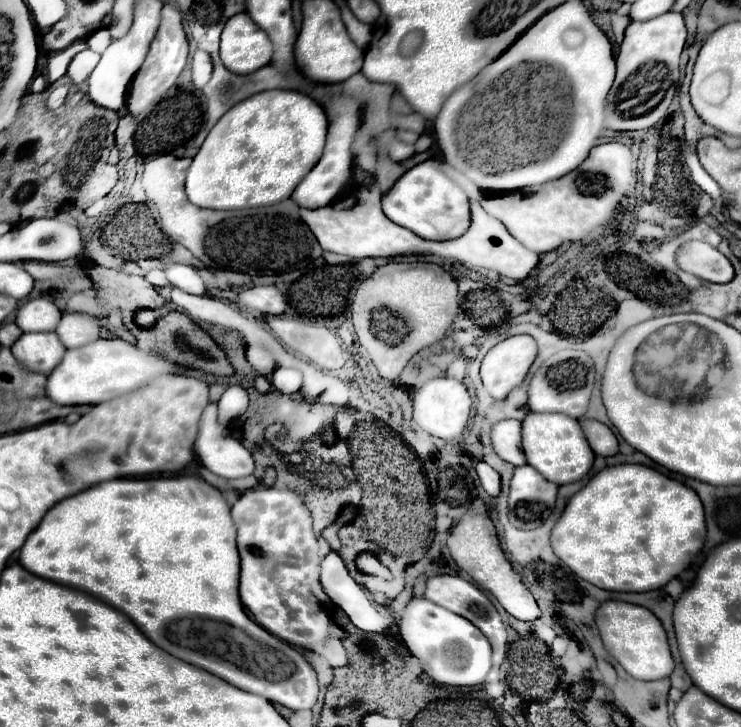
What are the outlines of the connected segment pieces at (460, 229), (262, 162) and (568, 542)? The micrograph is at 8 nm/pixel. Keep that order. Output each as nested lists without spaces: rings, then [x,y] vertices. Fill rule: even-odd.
[[[431,160],[417,164],[393,184],[393,188],[383,196],[383,210],[395,224],[417,236],[425,236],[427,240],[451,240],[461,236],[467,230],[467,224],[471,224],[467,194],[439,172]]]
[[[267,90],[235,104],[213,126],[187,172],[187,196],[199,208],[241,210],[287,200],[319,162],[327,136],[327,114],[309,96]]]
[[[617,464],[617,466],[607,466],[601,472],[597,472],[585,488],[581,488],[577,494],[571,496],[571,500],[567,502],[561,518],[555,522],[553,530],[551,530],[551,548],[557,554],[557,558],[561,558],[577,576],[581,576],[583,580],[605,588],[605,590],[617,590],[617,592],[647,592],[647,590],[657,590],[663,588],[673,576],[679,574],[679,564],[687,554],[699,554],[705,542],[705,514],[703,514],[703,504],[697,496],[697,492],[665,474],[661,474],[655,468],[643,466],[643,464]]]

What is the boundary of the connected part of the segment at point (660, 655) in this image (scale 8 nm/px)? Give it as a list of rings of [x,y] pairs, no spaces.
[[[607,600],[595,612],[595,624],[599,636],[603,640],[605,650],[637,680],[661,680],[667,678],[673,668],[673,656],[667,644],[667,634],[661,622],[653,612],[643,606],[621,602],[621,600]]]

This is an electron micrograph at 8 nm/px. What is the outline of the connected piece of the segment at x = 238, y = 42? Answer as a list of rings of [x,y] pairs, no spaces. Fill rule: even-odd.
[[[243,12],[227,20],[221,36],[221,60],[235,74],[255,72],[271,62],[273,44]]]

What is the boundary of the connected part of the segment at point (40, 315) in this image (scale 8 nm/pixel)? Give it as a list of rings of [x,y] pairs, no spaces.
[[[35,298],[17,310],[15,324],[23,332],[53,332],[59,320],[61,312],[49,298]]]

